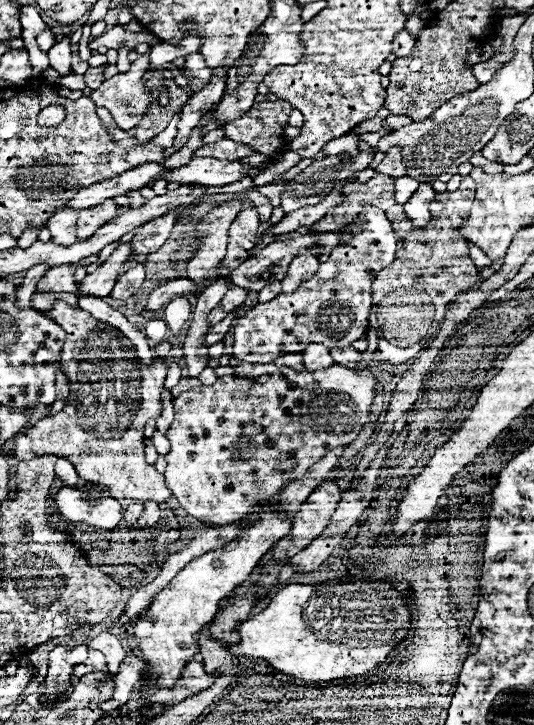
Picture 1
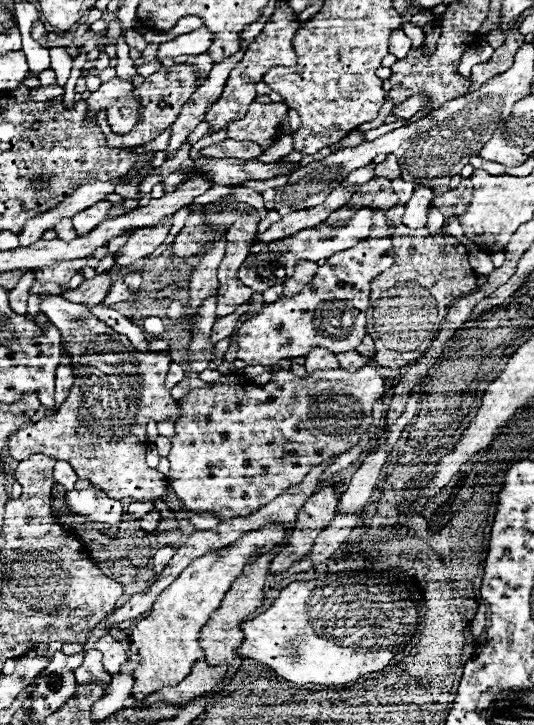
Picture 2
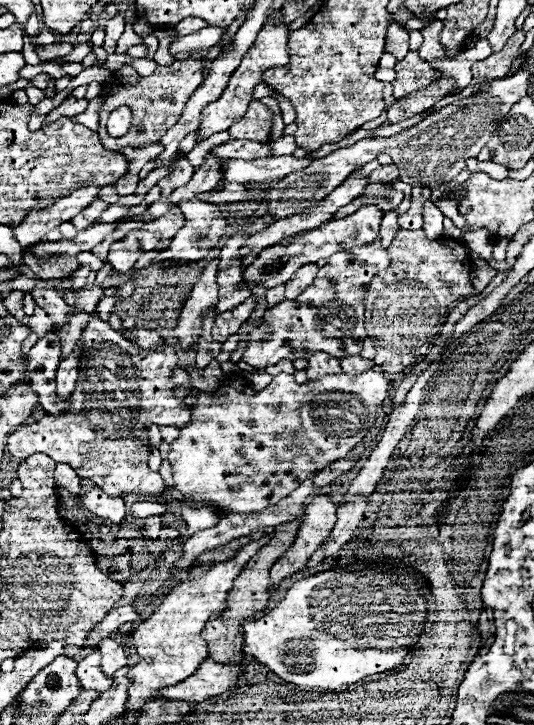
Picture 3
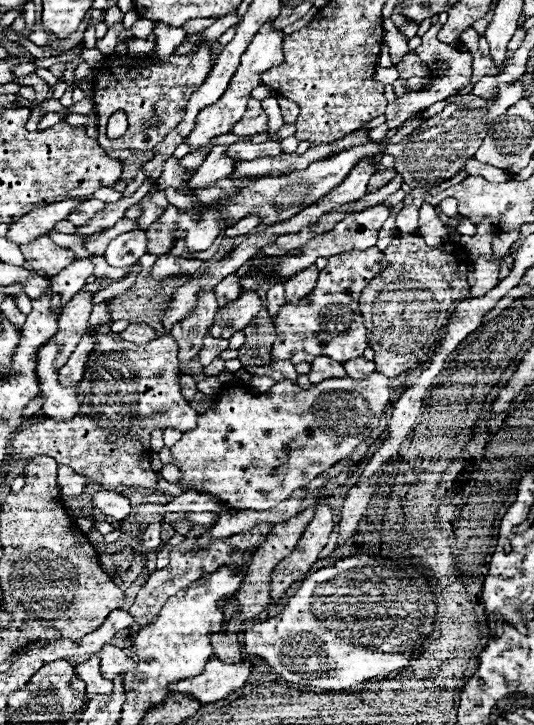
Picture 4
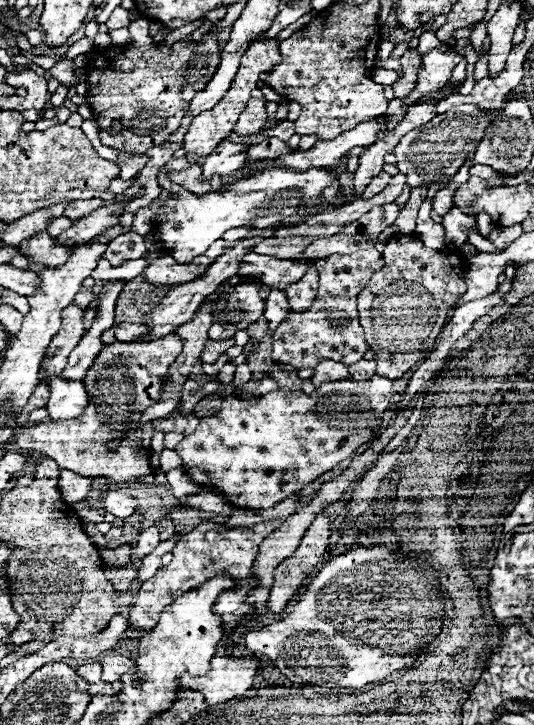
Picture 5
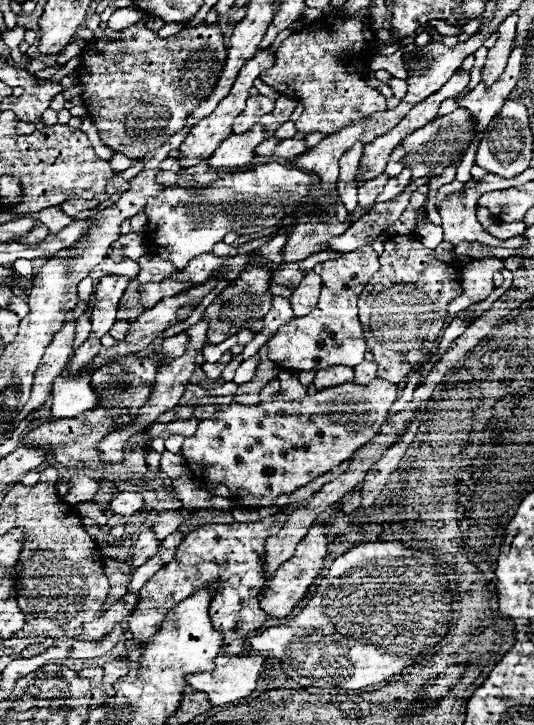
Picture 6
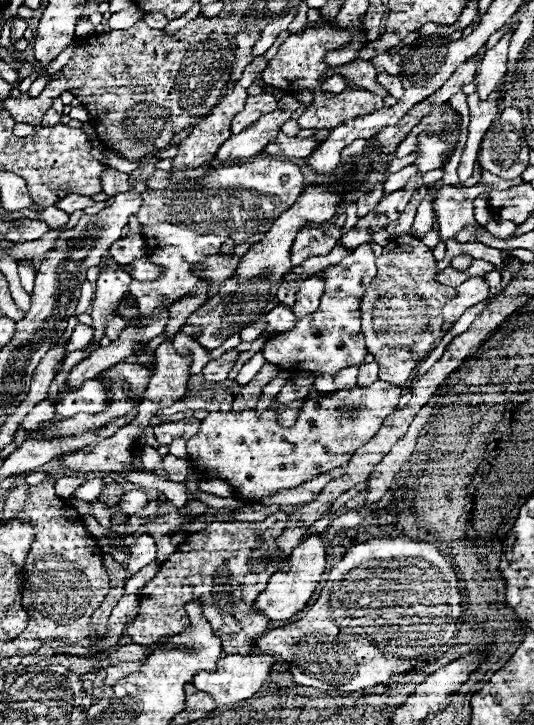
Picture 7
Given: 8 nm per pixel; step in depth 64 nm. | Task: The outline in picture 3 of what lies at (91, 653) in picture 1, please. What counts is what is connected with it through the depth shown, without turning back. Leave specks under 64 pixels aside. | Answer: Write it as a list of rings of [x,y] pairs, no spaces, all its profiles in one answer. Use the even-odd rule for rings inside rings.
[[[92,650],[90,656],[86,656],[84,660],[78,662],[78,670],[76,676],[80,680],[80,684],[86,690],[96,690],[96,692],[106,692],[112,686],[112,678],[106,678],[100,670],[100,652]]]

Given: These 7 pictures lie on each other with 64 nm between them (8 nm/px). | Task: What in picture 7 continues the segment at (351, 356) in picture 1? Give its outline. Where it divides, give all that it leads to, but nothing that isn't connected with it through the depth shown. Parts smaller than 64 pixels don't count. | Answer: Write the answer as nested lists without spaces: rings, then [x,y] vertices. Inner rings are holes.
[[[378,362],[372,364],[362,364],[360,374],[358,374],[358,386],[370,386],[372,382],[378,380]]]

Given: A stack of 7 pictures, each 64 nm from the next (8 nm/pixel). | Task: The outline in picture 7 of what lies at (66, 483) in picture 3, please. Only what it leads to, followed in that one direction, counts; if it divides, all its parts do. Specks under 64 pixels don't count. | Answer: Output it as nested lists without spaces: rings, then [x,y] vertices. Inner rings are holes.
[[[94,478],[94,480],[88,480],[86,484],[82,484],[76,492],[74,492],[74,498],[78,500],[86,500],[86,502],[96,502],[100,492],[104,488],[104,480],[102,478]]]

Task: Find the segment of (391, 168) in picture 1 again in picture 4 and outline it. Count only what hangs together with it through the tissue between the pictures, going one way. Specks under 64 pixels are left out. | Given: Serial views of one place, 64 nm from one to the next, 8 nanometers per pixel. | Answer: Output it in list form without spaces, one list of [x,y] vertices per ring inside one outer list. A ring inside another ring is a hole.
[[[390,168],[378,170],[378,172],[374,174],[374,178],[370,178],[370,182],[368,182],[368,192],[374,192],[374,190],[386,186],[386,182],[390,182],[390,180],[394,178],[394,174],[396,174],[396,172],[390,170]]]

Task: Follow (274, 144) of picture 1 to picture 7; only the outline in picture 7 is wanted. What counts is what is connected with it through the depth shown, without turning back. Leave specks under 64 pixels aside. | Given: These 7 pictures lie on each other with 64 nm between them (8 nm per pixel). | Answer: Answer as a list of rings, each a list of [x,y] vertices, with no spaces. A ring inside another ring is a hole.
[[[272,94],[248,96],[244,110],[234,116],[232,134],[238,134],[238,130],[244,130],[246,126],[250,126],[250,122],[256,122],[262,114],[270,114],[272,110],[276,110],[276,98]]]

